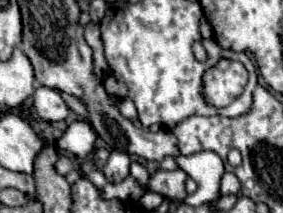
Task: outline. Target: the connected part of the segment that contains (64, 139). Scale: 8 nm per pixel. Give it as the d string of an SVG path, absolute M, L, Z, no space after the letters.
M76 120L72 122L66 132L56 140L56 146L58 150L64 150L64 152L70 152L74 156L78 156L80 160L88 158L94 148L96 148L96 132L92 128L90 122L86 120Z

